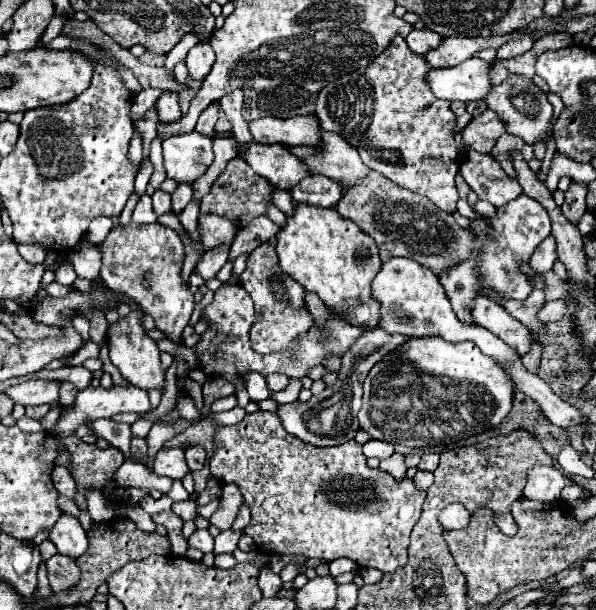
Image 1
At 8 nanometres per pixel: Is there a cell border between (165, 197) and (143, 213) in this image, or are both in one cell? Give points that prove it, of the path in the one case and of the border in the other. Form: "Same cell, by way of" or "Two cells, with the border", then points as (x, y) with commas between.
Two cells, with the border (151, 196), (151, 198), (153, 199), (153, 210), (155, 210), (155, 214), (158, 215)

